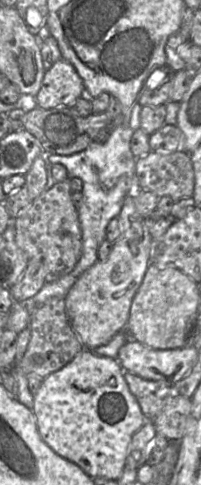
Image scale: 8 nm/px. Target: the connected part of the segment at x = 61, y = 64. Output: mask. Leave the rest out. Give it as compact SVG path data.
M61 58L45 71L35 99L39 108L50 109L71 106L84 94L84 83L75 67Z

